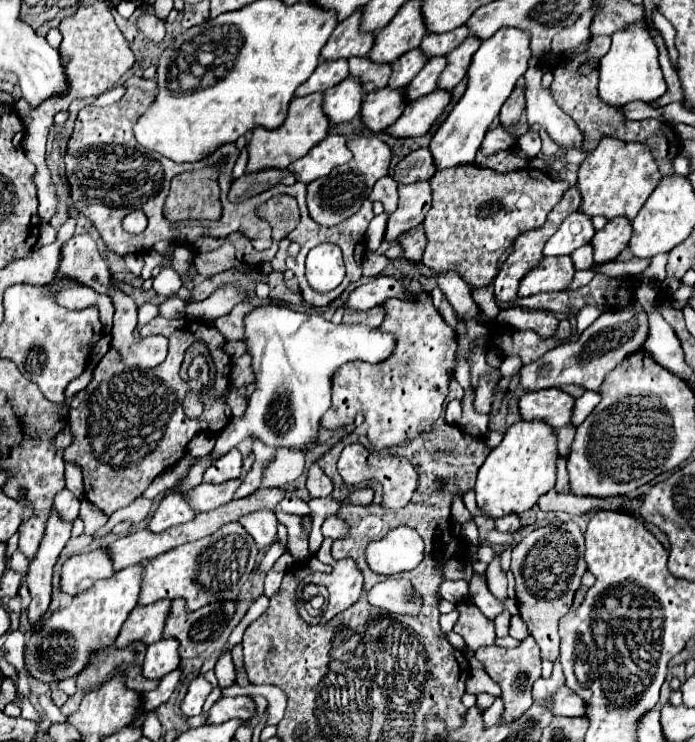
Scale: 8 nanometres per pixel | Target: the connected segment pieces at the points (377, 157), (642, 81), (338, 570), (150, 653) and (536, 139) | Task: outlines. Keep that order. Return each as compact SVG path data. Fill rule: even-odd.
M360 136L354 140L348 140L348 150L352 152L352 160L332 170L328 176L314 180L308 184L306 192L306 204L312 220L316 220L320 226L336 226L344 220L348 220L352 214L356 214L362 206L362 202L370 196L374 184L388 174L392 152L390 148L378 140L376 136Z
M630 24L628 28L612 34L610 52L600 60L600 98L610 106L622 108L628 102L642 100L654 102L666 92L666 82L662 78L662 70L658 64L658 48L654 38L650 36L648 26Z
M324 538L316 558L320 562L330 564L332 574L314 574L314 576L310 576L310 580L324 584L330 592L330 600L324 606L324 610L316 618L308 616L308 622L316 622L316 624L324 624L324 622L332 620L338 612L350 608L360 598L360 592L362 592L362 580L364 578L362 578L358 566L354 564L354 560L352 558L334 560L330 556L330 546L332 546L332 540Z
M160 640L146 650L144 666L142 666L142 676L148 680L160 680L168 672L176 670L180 664L178 656L178 642L172 640Z
M528 130L524 136L520 136L518 146L516 146L516 154L520 154L526 160L536 158L540 154L540 136L538 136L538 132Z

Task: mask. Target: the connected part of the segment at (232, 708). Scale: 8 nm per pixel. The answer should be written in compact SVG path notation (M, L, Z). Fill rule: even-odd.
M222 696L212 708L208 716L208 724L222 724L232 718L238 720L248 720L256 710L256 704L248 696L238 696L238 698L226 698Z

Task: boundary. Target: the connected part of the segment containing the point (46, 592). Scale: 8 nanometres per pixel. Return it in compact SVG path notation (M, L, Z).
M52 508L50 518L46 522L44 538L40 540L40 548L34 554L34 560L30 560L28 564L28 574L26 574L26 586L32 596L28 608L28 618L32 624L36 624L42 618L42 614L48 610L50 592L52 592L52 568L62 548L66 546L70 534L72 534L72 522L64 522L60 514Z

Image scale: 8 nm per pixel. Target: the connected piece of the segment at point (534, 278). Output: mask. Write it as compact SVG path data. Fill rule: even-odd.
M570 256L560 258L542 258L536 268L526 272L526 276L520 280L518 296L532 296L536 292L552 292L552 290L564 290L576 270L572 270Z

